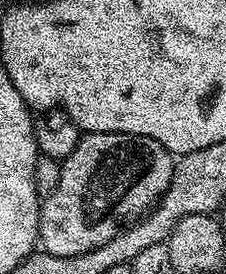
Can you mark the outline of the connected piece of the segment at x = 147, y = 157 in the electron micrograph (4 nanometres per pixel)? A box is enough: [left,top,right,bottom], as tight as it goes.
[38,132,176,256]

